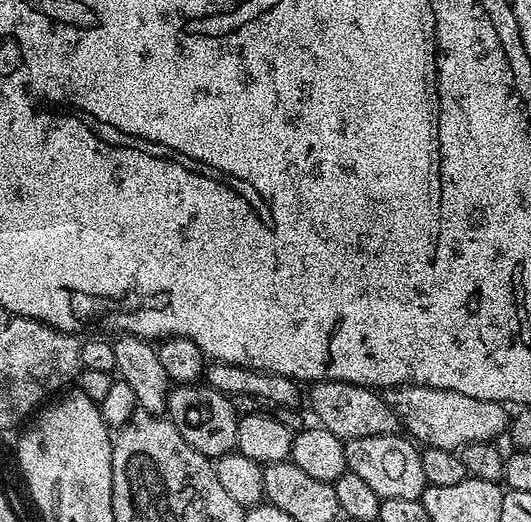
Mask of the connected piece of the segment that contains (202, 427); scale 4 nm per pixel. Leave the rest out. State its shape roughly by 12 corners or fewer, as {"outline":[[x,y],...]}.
{"outline":[[204,382],[169,392],[167,417],[211,461],[237,446],[234,400]]}

